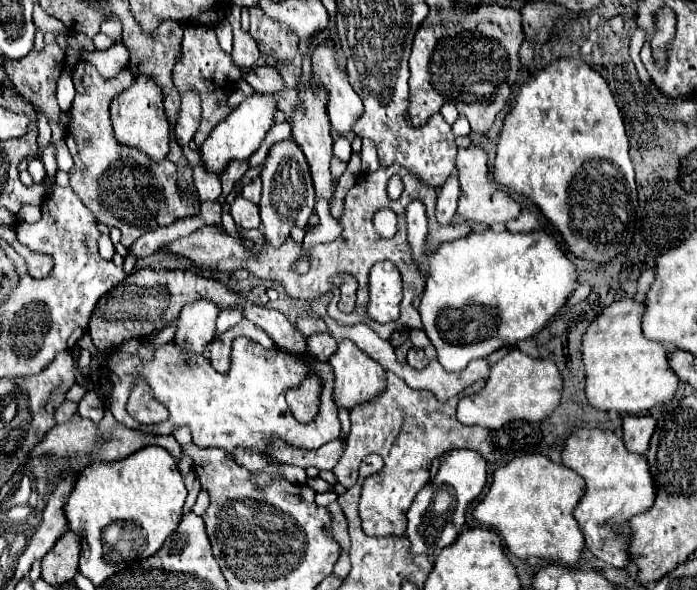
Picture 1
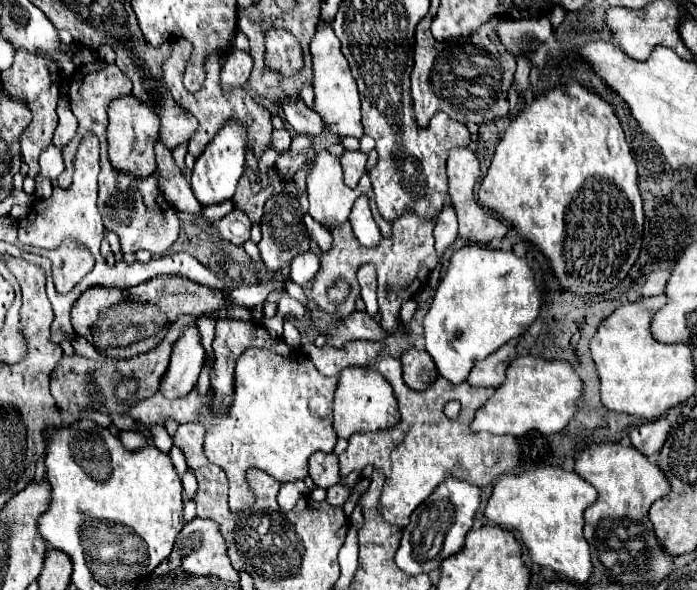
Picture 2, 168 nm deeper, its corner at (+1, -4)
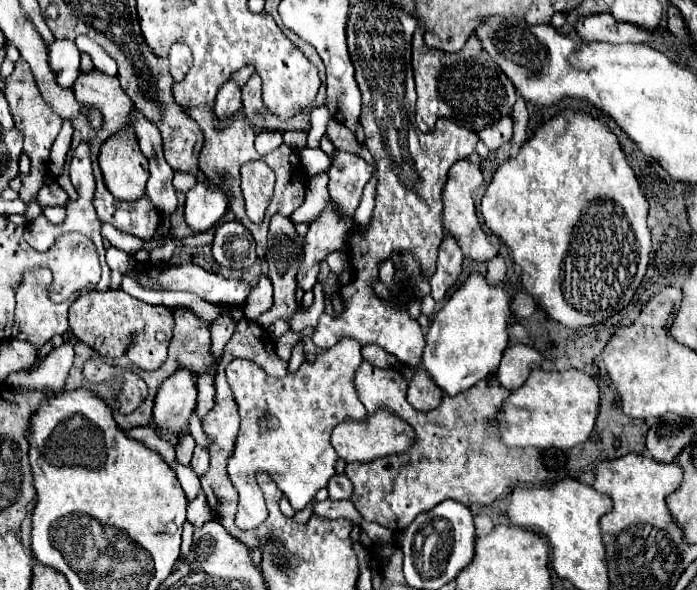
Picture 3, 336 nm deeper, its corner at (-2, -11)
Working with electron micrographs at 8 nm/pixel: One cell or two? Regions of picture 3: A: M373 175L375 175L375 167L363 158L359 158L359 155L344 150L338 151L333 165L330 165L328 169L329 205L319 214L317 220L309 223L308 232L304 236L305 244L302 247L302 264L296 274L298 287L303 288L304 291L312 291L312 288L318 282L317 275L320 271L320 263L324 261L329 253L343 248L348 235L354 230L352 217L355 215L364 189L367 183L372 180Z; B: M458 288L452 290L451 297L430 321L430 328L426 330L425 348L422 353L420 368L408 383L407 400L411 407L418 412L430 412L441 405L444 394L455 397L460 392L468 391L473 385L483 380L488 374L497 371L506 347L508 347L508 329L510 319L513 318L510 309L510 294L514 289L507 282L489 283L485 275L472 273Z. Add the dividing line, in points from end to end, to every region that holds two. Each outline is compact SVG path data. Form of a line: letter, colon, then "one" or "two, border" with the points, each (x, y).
A: two, border (330, 201), (337, 210), (351, 218)
B: two, border (420, 367), (431, 380), (444, 393)

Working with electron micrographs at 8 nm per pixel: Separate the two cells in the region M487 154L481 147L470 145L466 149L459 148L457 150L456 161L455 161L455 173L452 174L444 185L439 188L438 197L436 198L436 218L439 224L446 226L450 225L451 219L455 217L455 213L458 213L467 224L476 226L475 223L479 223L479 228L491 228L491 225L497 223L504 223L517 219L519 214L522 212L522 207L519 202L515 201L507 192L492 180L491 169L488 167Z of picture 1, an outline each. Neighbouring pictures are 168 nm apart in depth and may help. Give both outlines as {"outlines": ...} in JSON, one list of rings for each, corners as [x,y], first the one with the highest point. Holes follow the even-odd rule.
{"outlines":[[[[470,145],[466,149],[459,148],[457,150],[456,161],[455,161],[455,174],[459,181],[459,186],[461,189],[461,194],[458,199],[458,208],[457,213],[465,219],[467,224],[476,226],[475,223],[479,223],[479,228],[491,228],[491,225],[497,223],[504,223],[517,219],[519,214],[522,212],[522,207],[519,202],[515,201],[507,192],[492,180],[491,178],[491,169],[488,167],[487,162],[487,154],[485,154],[485,150],[481,149],[481,147],[477,147],[475,145]]],[[[452,174],[444,185],[439,188],[438,197],[436,198],[436,218],[439,224],[450,225],[451,219],[455,217],[458,208],[458,199],[461,194],[459,181],[456,174]]]]}

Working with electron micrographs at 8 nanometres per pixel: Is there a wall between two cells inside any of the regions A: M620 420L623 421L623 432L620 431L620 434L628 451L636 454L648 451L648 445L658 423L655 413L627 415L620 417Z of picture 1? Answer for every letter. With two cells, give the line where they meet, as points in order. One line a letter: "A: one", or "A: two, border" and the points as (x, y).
A: one

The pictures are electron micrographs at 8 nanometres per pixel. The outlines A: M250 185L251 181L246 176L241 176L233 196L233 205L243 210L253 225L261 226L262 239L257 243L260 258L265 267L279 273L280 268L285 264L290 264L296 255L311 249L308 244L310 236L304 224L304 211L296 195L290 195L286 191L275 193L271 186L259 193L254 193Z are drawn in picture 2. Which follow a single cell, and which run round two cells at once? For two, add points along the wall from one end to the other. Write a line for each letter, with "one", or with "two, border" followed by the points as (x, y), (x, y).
A: two, border (276, 193), (263, 205), (259, 224)

